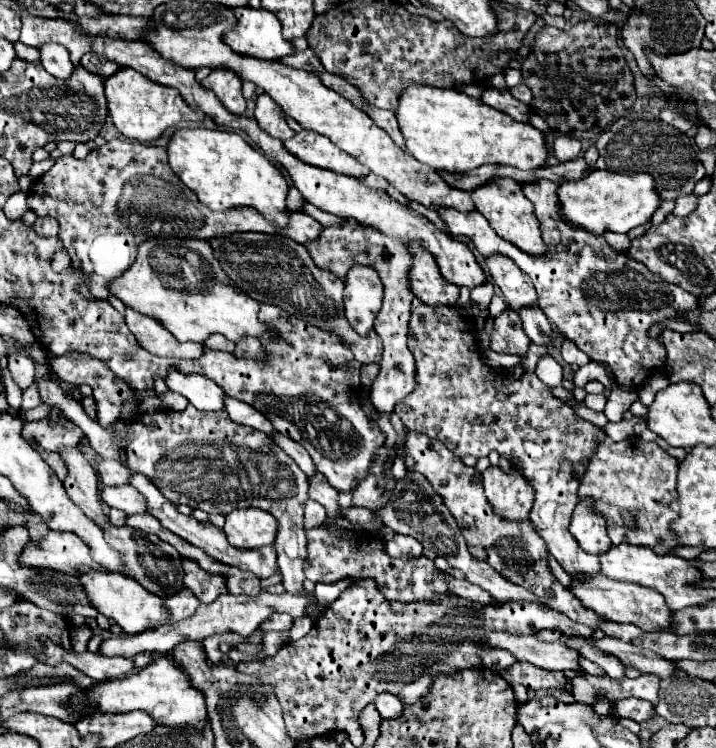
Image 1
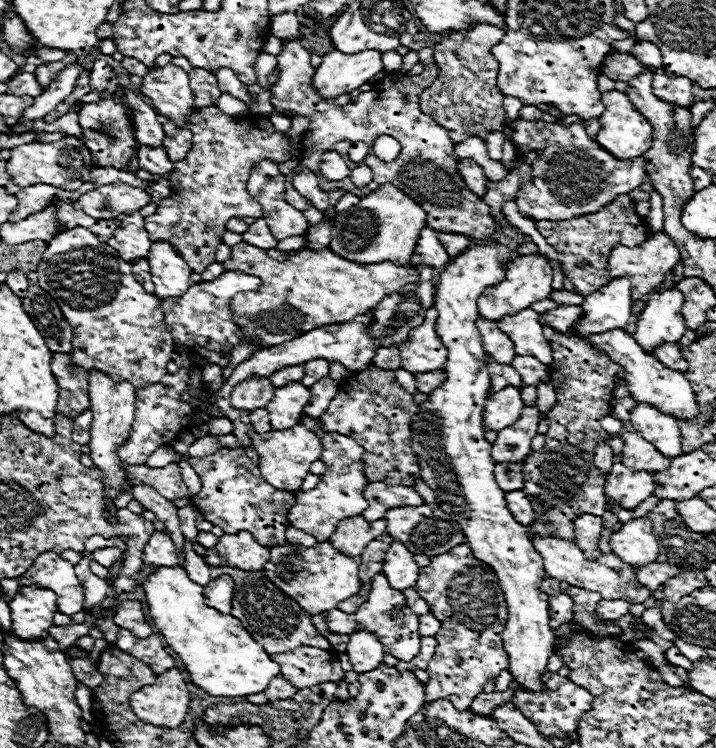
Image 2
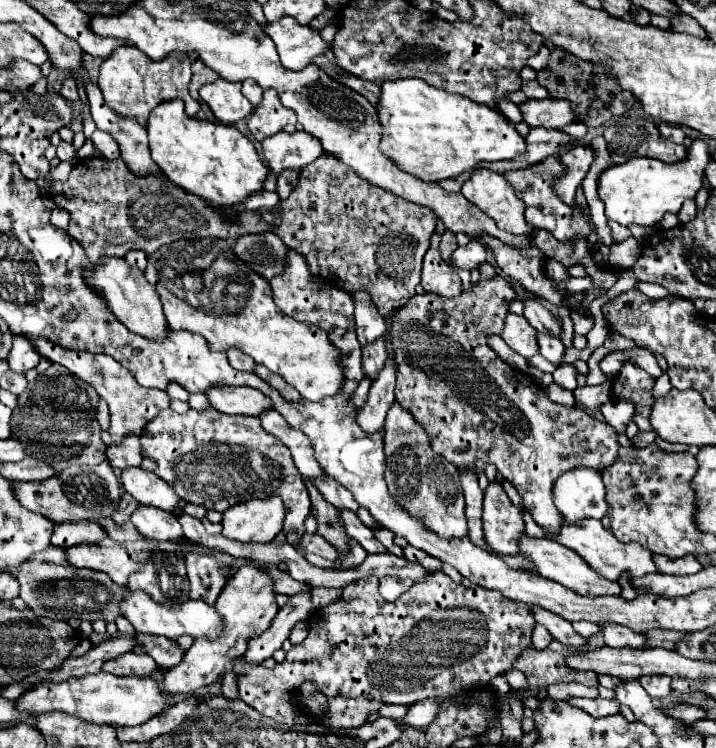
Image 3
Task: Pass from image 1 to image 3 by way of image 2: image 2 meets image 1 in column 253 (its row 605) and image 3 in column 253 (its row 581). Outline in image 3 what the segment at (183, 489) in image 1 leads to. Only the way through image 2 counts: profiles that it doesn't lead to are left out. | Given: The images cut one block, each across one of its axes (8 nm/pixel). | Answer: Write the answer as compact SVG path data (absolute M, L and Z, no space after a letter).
M214 408L206 412L190 410L186 414L176 414L174 410L160 412L148 426L146 434L140 438L142 444L142 468L154 472L162 480L166 480L176 494L190 504L204 506L206 510L218 510L224 512L226 508L252 500L254 496L270 496L278 494L284 500L286 506L286 520L284 520L284 532L290 544L296 544L304 534L304 520L310 514L310 500L308 490L304 486L304 478L298 472L294 458L290 456L290 450L276 438L270 436L258 418L252 416L226 416L224 412L214 412Z

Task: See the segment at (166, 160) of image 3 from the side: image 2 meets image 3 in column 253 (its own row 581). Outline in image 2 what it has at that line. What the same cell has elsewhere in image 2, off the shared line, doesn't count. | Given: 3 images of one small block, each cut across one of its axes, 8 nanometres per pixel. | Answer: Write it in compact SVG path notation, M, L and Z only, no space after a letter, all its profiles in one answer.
M160 566L140 584L148 602L150 618L166 644L182 658L192 682L210 696L248 696L264 692L280 666L252 640L240 620L204 604L204 586L192 582L184 566Z

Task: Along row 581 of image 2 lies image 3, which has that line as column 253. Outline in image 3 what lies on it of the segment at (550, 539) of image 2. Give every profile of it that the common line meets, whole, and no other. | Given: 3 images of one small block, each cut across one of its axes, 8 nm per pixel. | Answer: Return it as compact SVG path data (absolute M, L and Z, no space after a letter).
M244 558L244 566L238 568L238 572L226 582L224 590L220 592L214 608L224 616L224 634L210 642L210 640L194 640L192 648L186 650L186 656L182 658L182 664L178 668L162 672L162 690L168 696L186 696L196 692L198 688L206 688L212 682L220 678L220 674L226 670L230 662L240 658L246 652L248 640L254 636L260 636L272 622L274 614L278 612L276 604L276 592L274 592L274 580L266 568L256 564L252 558Z

